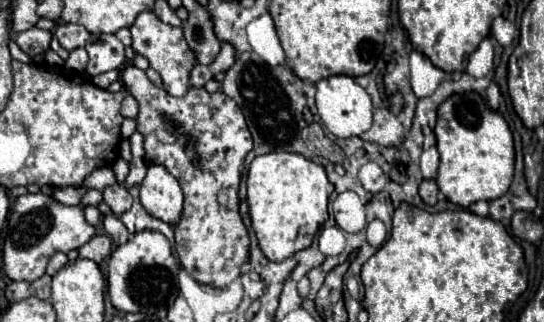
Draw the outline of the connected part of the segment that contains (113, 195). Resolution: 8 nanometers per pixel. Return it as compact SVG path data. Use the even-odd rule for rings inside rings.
M115 182L115 184L111 184L111 186L107 186L107 188L103 190L103 200L111 206L111 210L113 210L115 214L123 214L125 210L131 208L131 194L129 194L127 188L125 188L123 184L119 184L119 182Z

